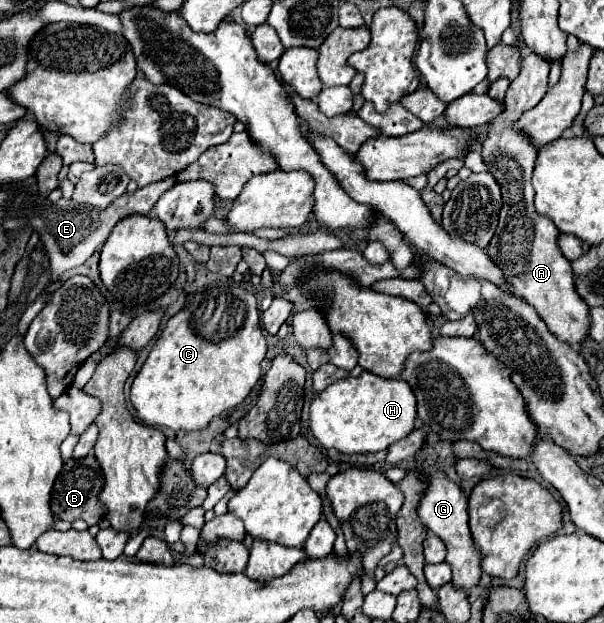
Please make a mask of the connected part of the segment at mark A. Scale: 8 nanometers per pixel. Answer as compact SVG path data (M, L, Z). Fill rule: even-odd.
M528 53L522 59L520 75L510 83L506 99L504 99L504 113L486 125L488 137L480 147L482 159L488 171L496 177L500 191L502 191L502 211L498 229L486 247L488 257L496 267L502 269L508 289L528 301L538 315L544 319L548 329L560 339L570 345L582 343L588 337L588 305L580 301L580 295L574 287L574 273L570 261L560 253L560 231L552 221L544 215L536 213L534 209L534 189L530 185L530 177L534 171L534 163L538 157L538 149L532 145L528 135L522 135L514 129L516 121L538 101L546 95L550 65L546 59Z

